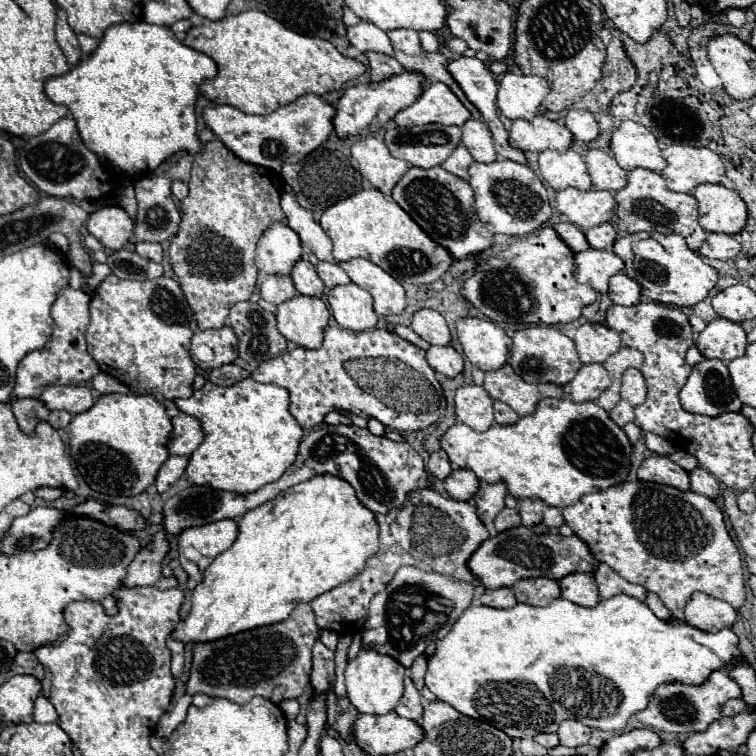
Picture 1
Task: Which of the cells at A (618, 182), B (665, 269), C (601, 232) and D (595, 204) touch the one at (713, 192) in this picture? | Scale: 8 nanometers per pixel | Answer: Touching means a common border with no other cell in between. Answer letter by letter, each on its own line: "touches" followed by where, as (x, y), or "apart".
A: apart
B: apart
C: apart
D: apart

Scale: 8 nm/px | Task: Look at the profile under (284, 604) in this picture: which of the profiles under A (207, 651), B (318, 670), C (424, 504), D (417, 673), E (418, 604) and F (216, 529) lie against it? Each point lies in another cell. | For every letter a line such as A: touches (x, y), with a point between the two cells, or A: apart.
A: touches (256, 627)
B: apart
C: touches (364, 565)
D: apart
E: apart
F: touches (215, 558)

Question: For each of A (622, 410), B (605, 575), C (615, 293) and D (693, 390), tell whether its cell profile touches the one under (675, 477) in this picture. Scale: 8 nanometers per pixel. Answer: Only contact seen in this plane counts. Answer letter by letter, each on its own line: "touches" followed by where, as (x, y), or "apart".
A: apart
B: apart
C: apart
D: apart

